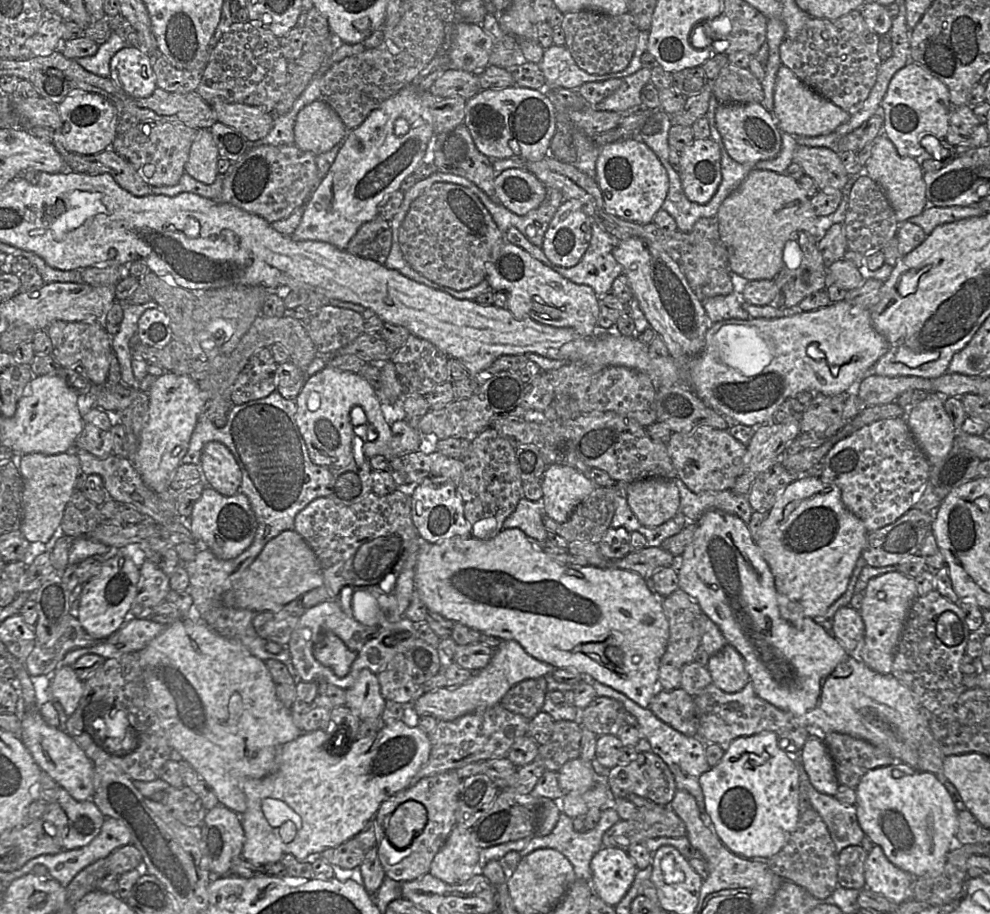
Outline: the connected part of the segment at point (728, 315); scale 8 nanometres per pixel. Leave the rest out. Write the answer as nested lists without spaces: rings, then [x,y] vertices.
[[[730,272],[730,278],[734,293],[702,299],[705,313],[712,323],[728,319],[747,320],[750,318],[739,300],[739,296],[742,296],[743,288],[748,281],[733,272]]]

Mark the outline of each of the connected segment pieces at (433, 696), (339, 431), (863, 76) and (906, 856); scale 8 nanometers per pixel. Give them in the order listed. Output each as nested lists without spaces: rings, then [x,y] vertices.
[[[501,640],[490,662],[474,672],[463,684],[456,687],[441,687],[424,693],[412,703],[415,717],[434,716],[437,720],[453,721],[479,708],[499,704],[505,693],[515,684],[525,680],[550,675],[555,667],[529,655],[515,640]]]
[[[325,366],[322,370],[308,377],[296,400],[296,424],[306,443],[311,461],[320,466],[339,469],[347,465],[352,457],[354,426],[350,422],[353,406],[360,406],[366,415],[369,429],[377,433],[375,440],[364,442],[363,451],[367,458],[383,455],[390,457],[391,426],[381,411],[381,402],[374,388],[358,373],[338,370]]]
[[[853,10],[839,18],[835,19],[828,19],[828,18],[816,18],[816,17],[809,17],[807,21],[805,22],[804,26],[802,27],[801,31],[799,34],[793,38],[793,39],[788,39],[785,38],[779,48],[779,54],[780,54],[780,59],[783,65],[787,66],[790,68],[794,74],[809,88],[814,90],[816,93],[824,97],[825,99],[831,101],[835,105],[839,106],[846,112],[848,112],[850,115],[855,114],[857,111],[859,111],[865,100],[870,94],[870,91],[872,90],[876,78],[877,78],[877,73],[878,69],[882,63],[882,60],[879,56],[879,45],[880,45],[880,36],[873,32],[868,25],[866,24],[863,16],[859,12],[859,10]]]
[[[906,763],[882,766],[869,770],[855,789],[859,825],[866,836],[883,849],[892,864],[916,878],[942,873],[948,853],[956,842],[959,811],[952,796],[934,773],[918,771]]]

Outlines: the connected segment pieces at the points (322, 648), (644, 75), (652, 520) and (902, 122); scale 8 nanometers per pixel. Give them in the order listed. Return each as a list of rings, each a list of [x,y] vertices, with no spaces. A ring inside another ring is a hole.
[[[326,631],[321,635],[321,640],[314,646],[313,654],[322,665],[330,668],[338,677],[346,676],[350,671],[352,663],[357,658],[357,653],[350,650],[344,642],[331,631]]]
[[[641,67],[635,73],[623,78],[621,86],[610,96],[595,105],[603,111],[623,112],[633,107],[639,107],[641,89],[650,81],[651,69]]]
[[[674,479],[634,481],[626,487],[626,499],[639,522],[649,528],[673,519],[679,511],[680,494]]]
[[[911,62],[900,69],[889,83],[881,104],[884,114],[883,130],[900,156],[913,157],[921,163],[932,158],[932,155],[921,145],[921,140],[925,135],[946,140],[952,107],[946,85],[922,65]]]

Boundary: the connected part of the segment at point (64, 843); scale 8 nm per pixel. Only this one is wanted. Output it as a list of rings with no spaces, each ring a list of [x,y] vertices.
[[[59,787],[57,799],[47,804],[42,820],[48,834],[52,837],[57,834],[62,850],[73,850],[88,845],[100,833],[105,816],[92,800],[77,801]]]

